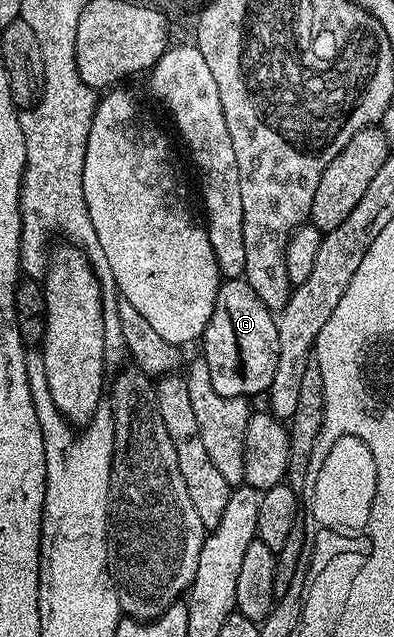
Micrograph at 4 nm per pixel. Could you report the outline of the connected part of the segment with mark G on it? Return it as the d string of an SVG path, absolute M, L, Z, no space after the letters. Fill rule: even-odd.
M225 279L216 292L214 310L202 337L202 358L208 367L208 377L218 394L230 398L253 398L267 393L278 366L277 317L254 294L247 280Z

